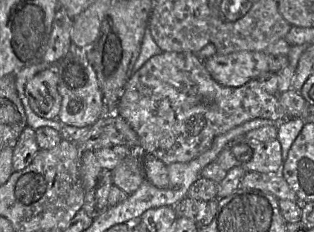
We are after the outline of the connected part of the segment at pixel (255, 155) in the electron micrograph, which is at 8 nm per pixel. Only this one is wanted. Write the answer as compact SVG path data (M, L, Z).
M238 137L223 148L215 162L227 172L233 167L241 167L245 172L280 174L283 165L280 142L270 140L257 142Z

